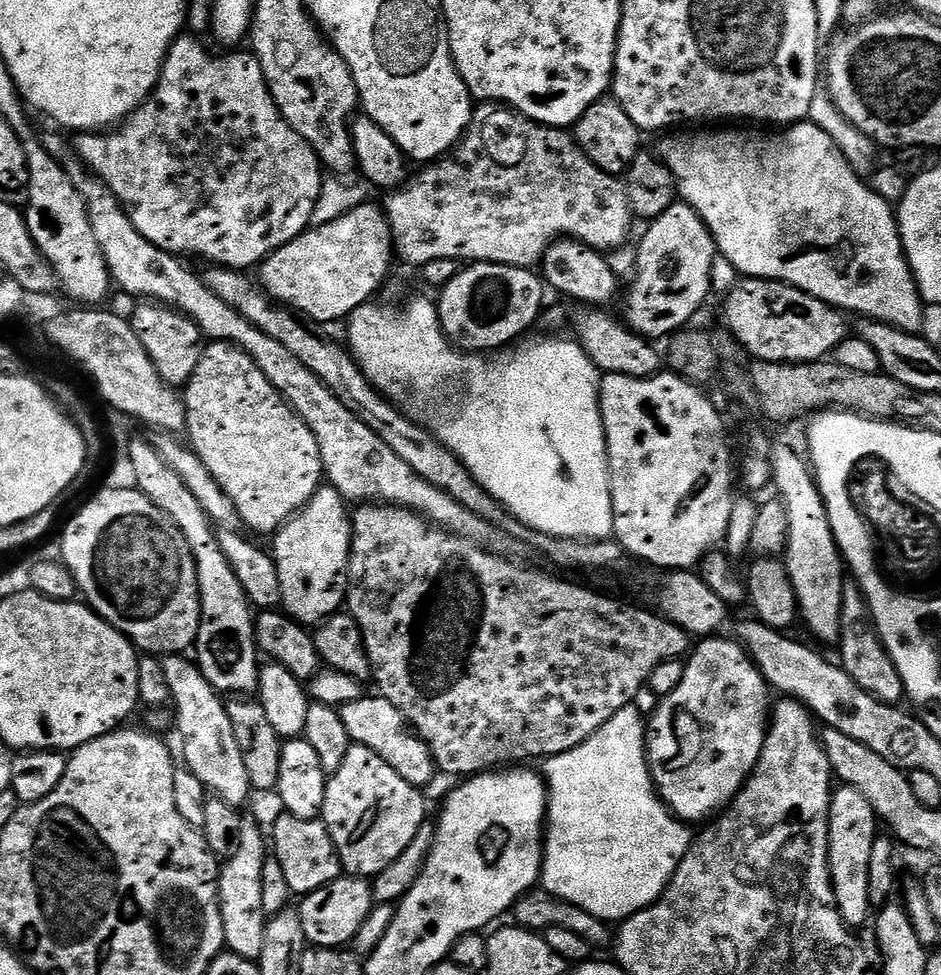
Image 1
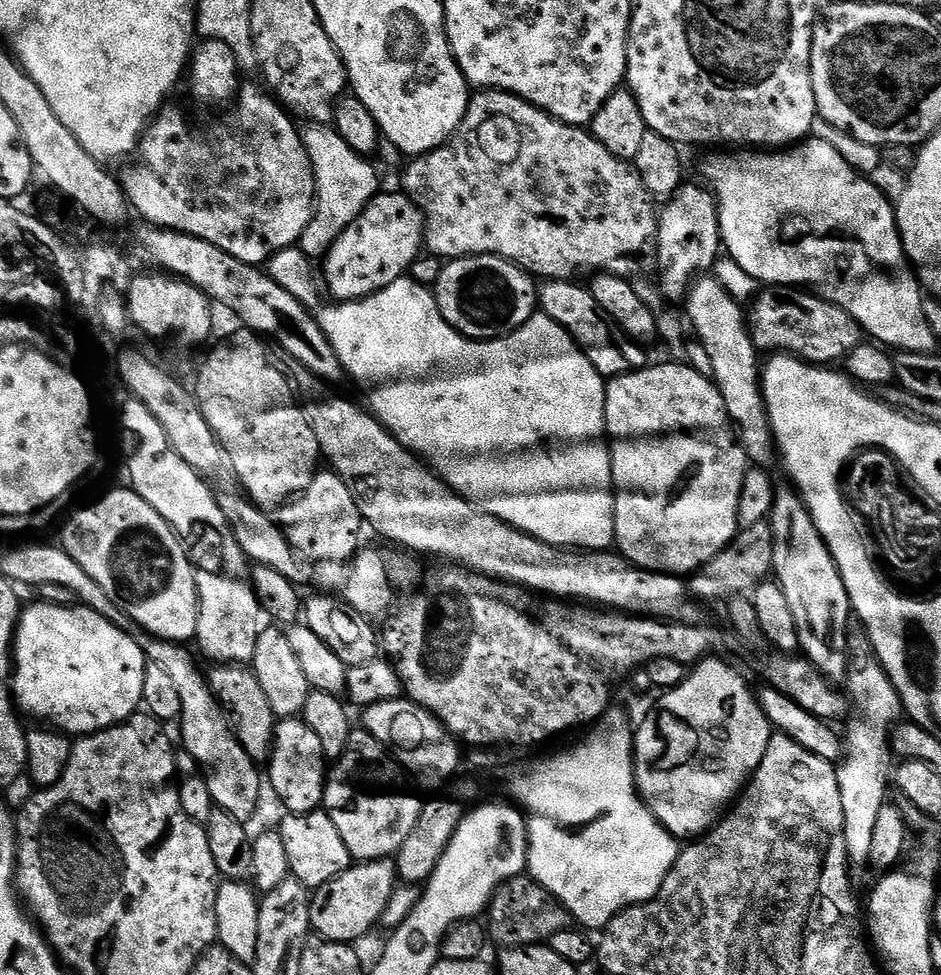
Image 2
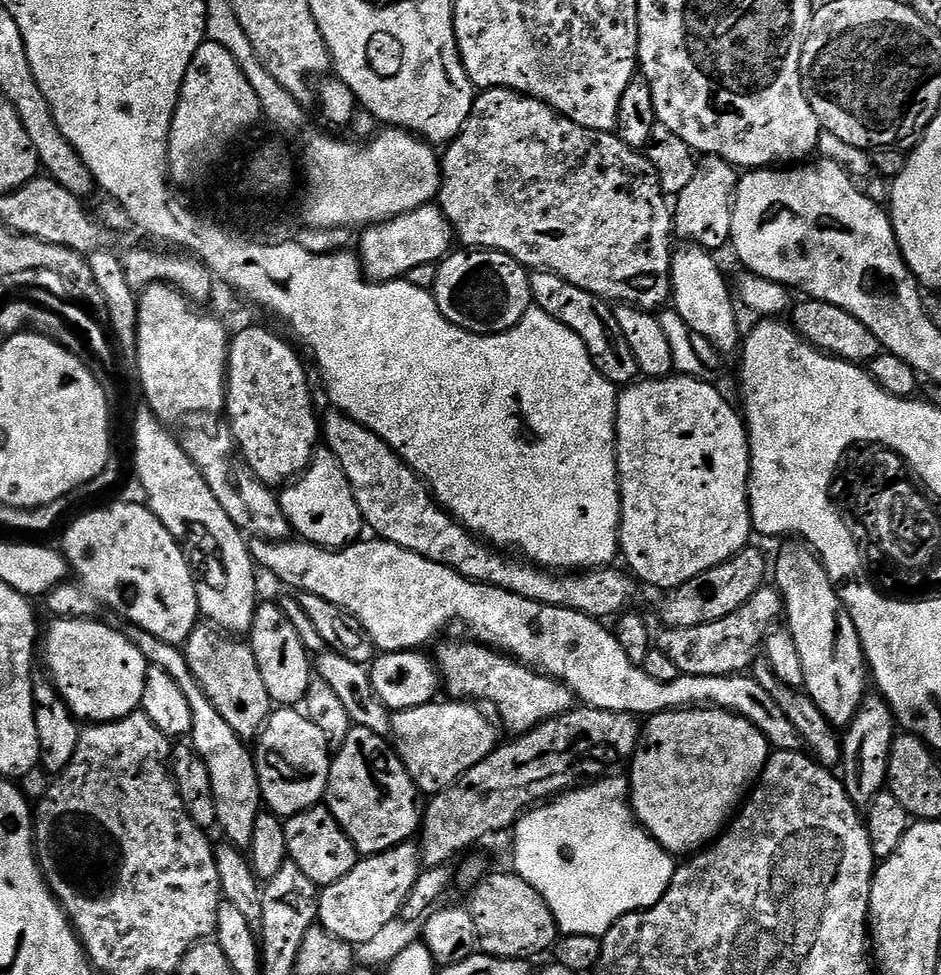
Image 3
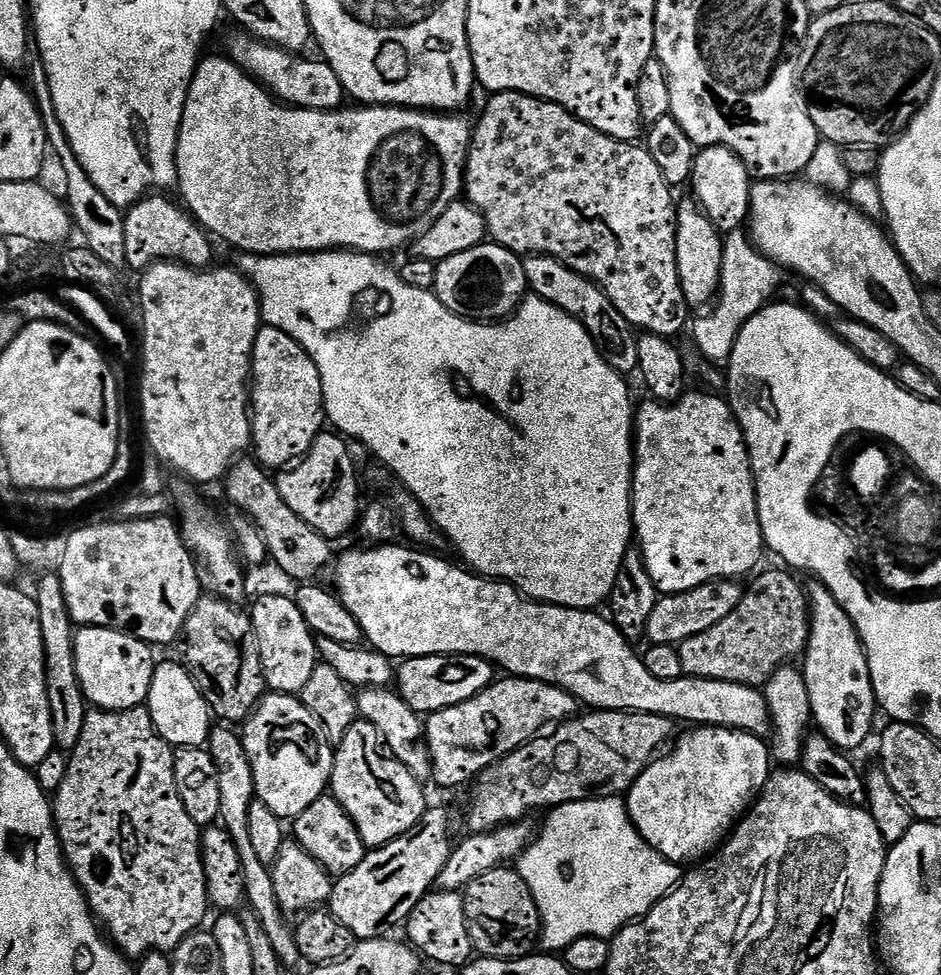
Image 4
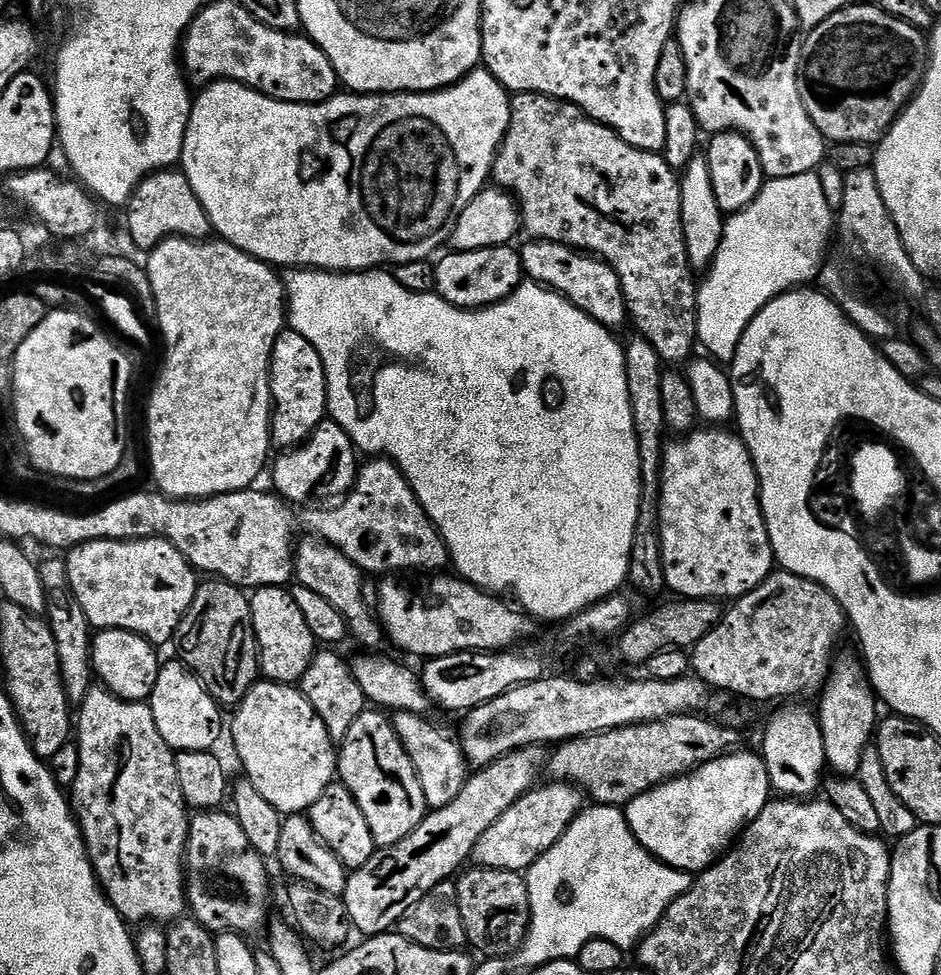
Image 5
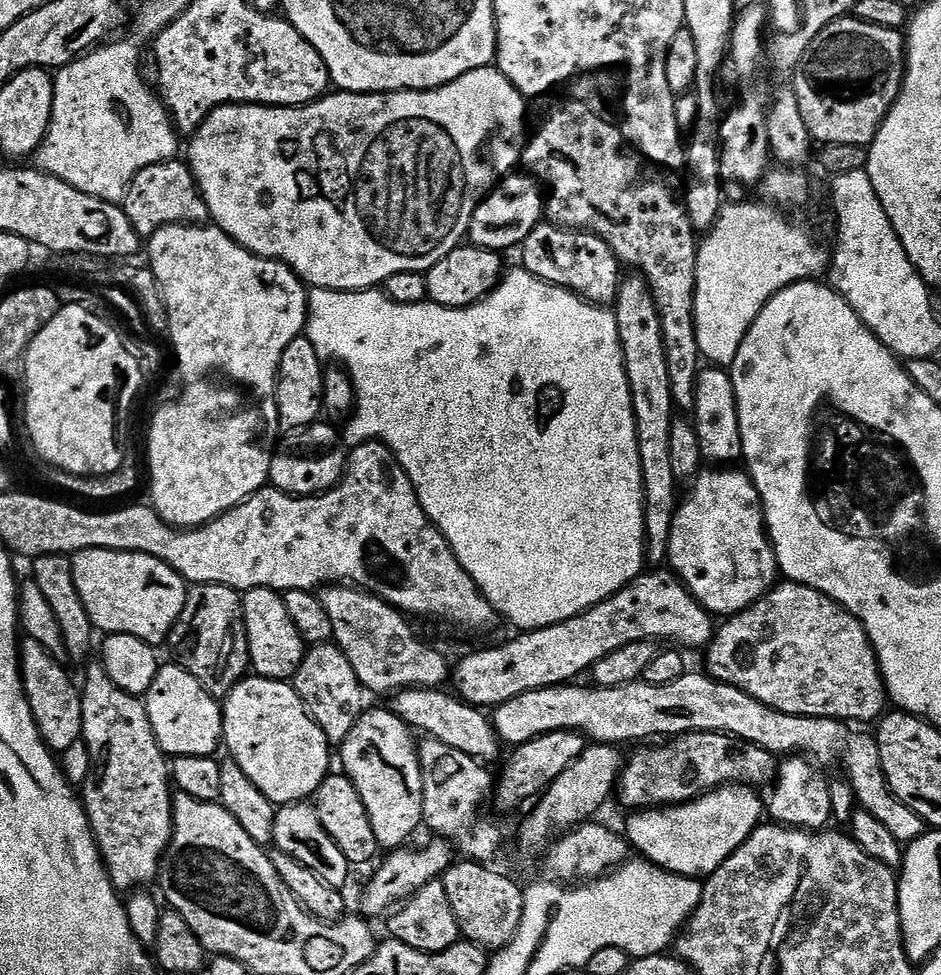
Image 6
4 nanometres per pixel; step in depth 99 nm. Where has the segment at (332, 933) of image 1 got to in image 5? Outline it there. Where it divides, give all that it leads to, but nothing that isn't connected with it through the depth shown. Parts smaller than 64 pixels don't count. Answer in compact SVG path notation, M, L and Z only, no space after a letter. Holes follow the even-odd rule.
M531 744L473 771L454 802L429 811L402 842L380 848L366 866L355 869L348 877L342 897L353 929L364 938L393 931L406 910L413 908L443 880L452 880L472 860L478 838L541 779L540 771L545 771L548 757L545 745Z

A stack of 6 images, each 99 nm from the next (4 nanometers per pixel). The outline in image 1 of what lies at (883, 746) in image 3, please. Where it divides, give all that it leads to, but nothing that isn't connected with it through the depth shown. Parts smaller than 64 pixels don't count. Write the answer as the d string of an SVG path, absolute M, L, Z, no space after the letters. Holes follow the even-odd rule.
M855 582L844 585L838 651L840 651L839 663L846 670L846 674L850 674L850 678L854 678L858 686L862 686L862 690L866 690L883 704L896 706L905 699L902 674L898 674L898 666L894 666L890 654L884 648L884 643L880 641L880 635L876 633L876 626L872 623L868 610L868 601L864 599L864 593ZM840 786L832 793L828 821L830 822L828 861L836 909L840 911L849 928L859 930L867 922L868 915L870 920L874 912L870 902L870 850L878 835L878 817L861 792Z

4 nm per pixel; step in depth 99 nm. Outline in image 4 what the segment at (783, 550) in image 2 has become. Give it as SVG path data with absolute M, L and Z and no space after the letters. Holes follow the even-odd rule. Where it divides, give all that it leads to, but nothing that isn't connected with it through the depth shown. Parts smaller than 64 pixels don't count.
M812 582L807 585L808 602L812 609L812 629L808 635L808 647L802 657L802 671L806 690L810 690L810 706L812 707L812 718L815 727L824 733L824 736L834 742L842 751L849 754L855 753L855 748L860 748L868 740L868 735L872 732L872 723L878 716L878 705L874 686L872 685L872 675L868 665L868 656L864 653L864 644L860 641L858 630L842 610L842 606L830 594L830 590L819 582Z

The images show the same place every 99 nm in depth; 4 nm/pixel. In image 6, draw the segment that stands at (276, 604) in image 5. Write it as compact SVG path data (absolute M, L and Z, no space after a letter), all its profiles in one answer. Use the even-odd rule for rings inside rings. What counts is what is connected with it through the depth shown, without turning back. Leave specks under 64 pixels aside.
M251 588L243 593L246 634L250 646L251 671L271 680L291 681L302 666L306 641L298 630L283 595L272 588Z

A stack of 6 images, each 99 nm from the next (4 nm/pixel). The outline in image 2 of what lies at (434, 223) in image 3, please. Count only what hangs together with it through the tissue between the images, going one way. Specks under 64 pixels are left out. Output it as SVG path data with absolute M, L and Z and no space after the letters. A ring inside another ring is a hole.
M377 194L372 199L364 213L339 236L323 257L322 280L333 301L365 300L386 286L405 279L412 263L422 255L426 229L419 208L403 194L384 195Z

